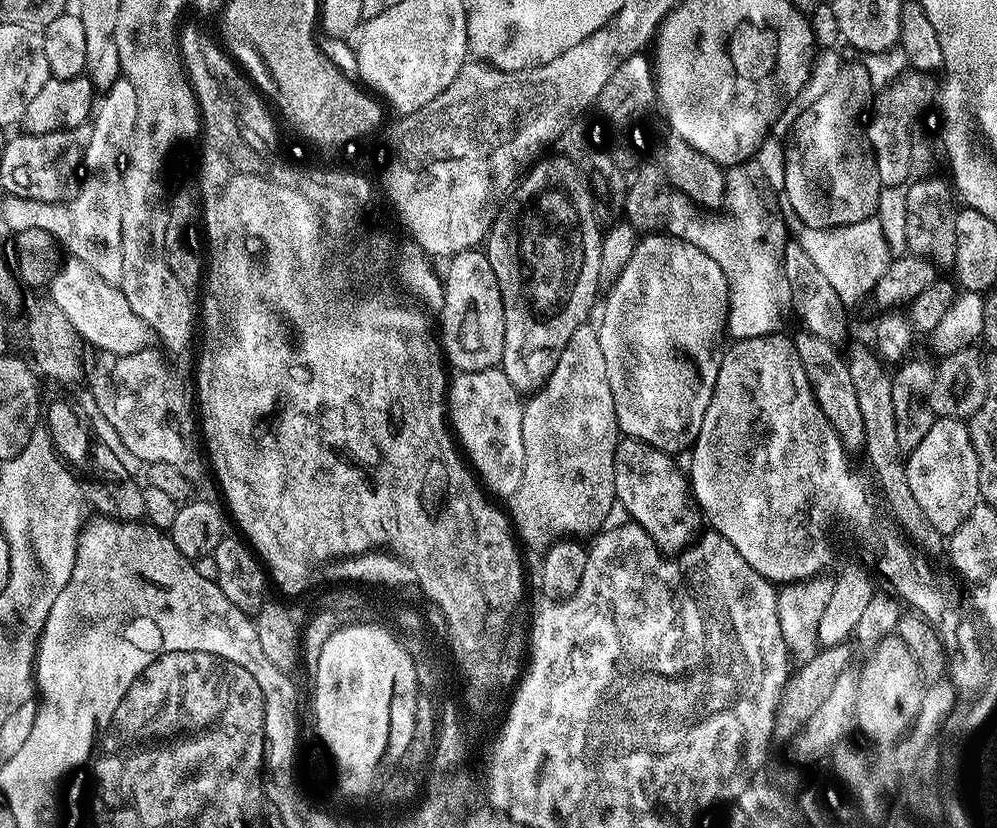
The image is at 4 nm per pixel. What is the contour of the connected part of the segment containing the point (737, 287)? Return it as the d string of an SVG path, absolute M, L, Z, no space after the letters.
M756 162L734 164L727 169L728 200L736 211L736 228L716 216L708 214L705 220L692 220L678 228L686 242L698 246L726 274L728 283L727 335L733 341L762 338L781 331L784 308L791 305L790 286L784 277L782 254L786 243L784 218L780 214L780 200L772 193L768 180Z

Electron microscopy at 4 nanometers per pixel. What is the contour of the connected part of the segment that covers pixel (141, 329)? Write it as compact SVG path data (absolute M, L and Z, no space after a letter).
M68 258L65 264L63 261L52 275L50 295L54 306L58 306L62 314L66 314L66 322L70 322L77 337L85 345L93 344L96 350L115 356L138 354L146 347L146 329L142 318L138 318L138 314L130 310L130 302L126 302L119 287L98 278L98 274L94 274L94 270L86 266L86 262L75 258Z

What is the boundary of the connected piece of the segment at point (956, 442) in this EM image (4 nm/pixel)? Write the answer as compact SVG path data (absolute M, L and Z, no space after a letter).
M938 418L930 426L926 438L922 438L922 442L918 442L918 446L914 446L914 450L907 453L904 469L906 482L910 482L910 491L918 501L919 508L926 513L930 526L934 526L934 530L938 530L945 538L951 536L954 530L958 530L958 526L962 526L962 522L966 520L966 514L970 514L970 510L981 503L978 486L978 454L974 454L974 446L965 421Z

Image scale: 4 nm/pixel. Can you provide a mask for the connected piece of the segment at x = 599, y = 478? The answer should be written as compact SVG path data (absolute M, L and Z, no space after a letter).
M586 323L570 334L570 342L566 342L554 370L524 404L522 482L510 496L510 520L515 535L528 544L547 546L559 538L585 538L599 533L604 528L606 514L610 514L610 506L618 503L614 486L614 454L621 439L618 418L614 414L614 394L610 394L610 382L606 378L606 358L602 358L600 334L591 323Z

